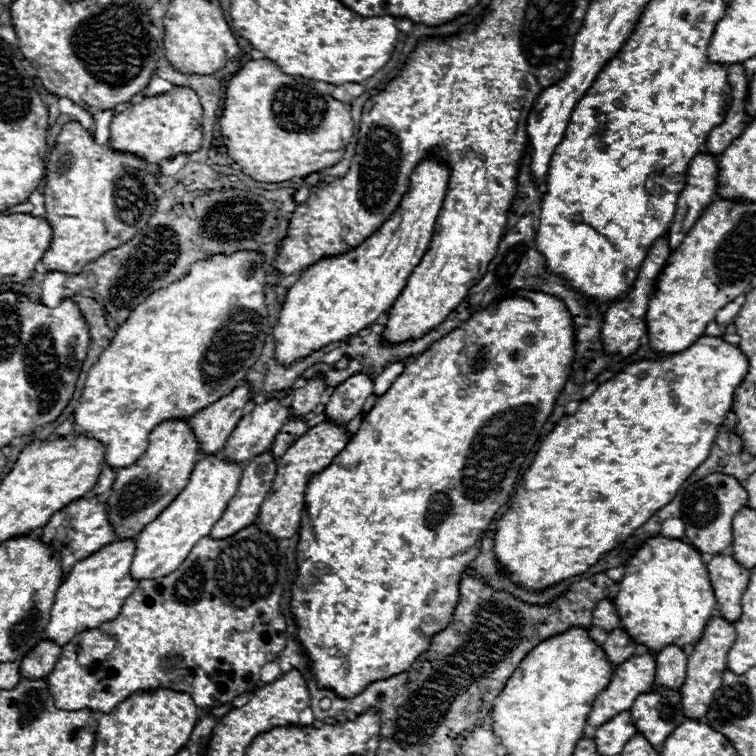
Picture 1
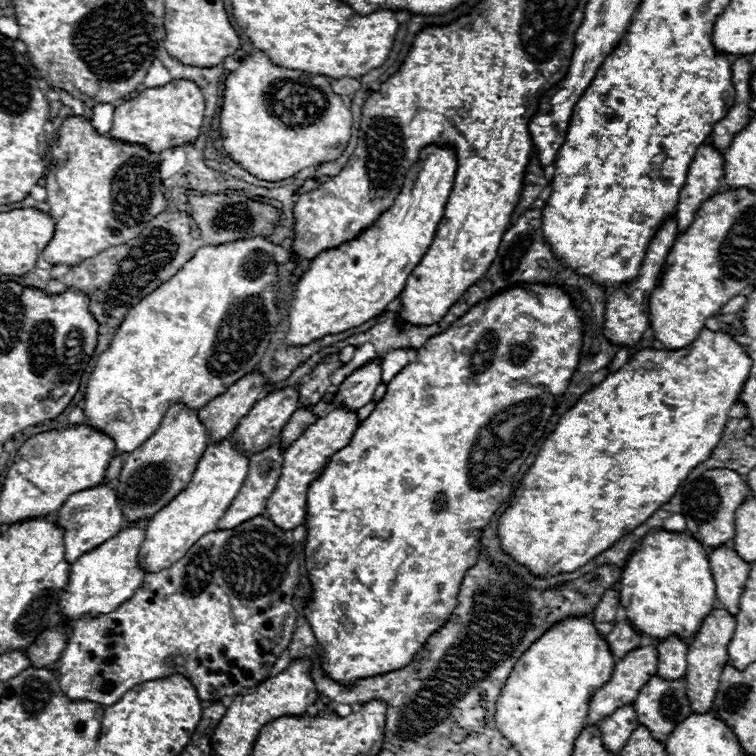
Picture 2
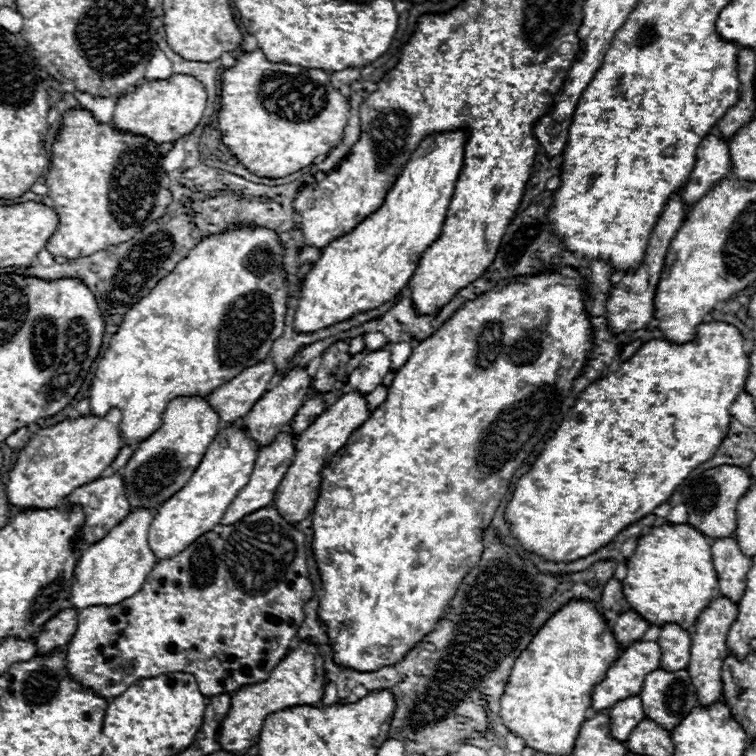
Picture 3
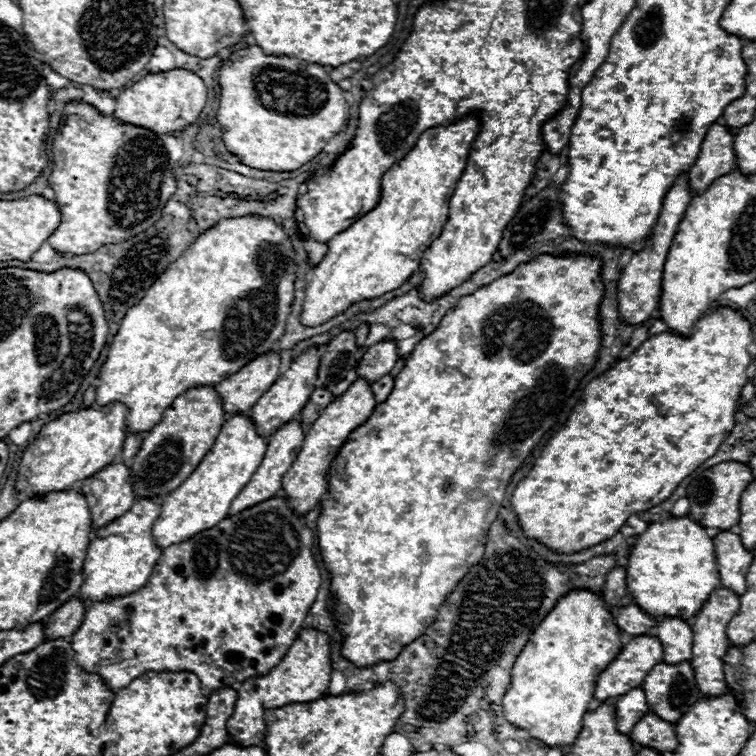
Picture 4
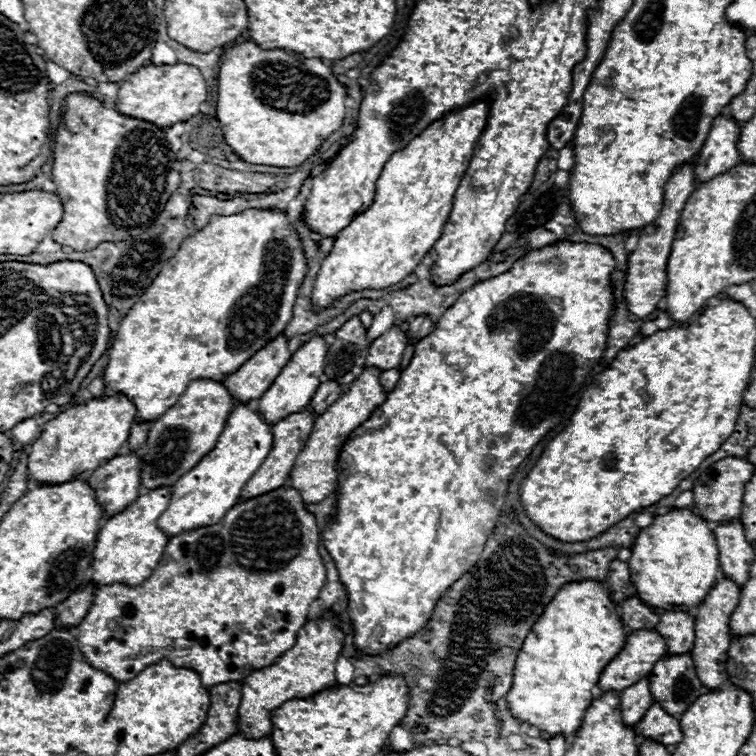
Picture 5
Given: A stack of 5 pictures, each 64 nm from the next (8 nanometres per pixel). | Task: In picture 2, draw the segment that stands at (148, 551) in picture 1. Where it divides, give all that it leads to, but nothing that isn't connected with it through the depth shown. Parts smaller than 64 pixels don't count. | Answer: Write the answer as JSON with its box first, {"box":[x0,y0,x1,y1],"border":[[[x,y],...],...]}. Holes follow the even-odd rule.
{"box":[138,438,250,574],"border":[[[228,438],[224,442],[218,442],[206,448],[188,486],[168,506],[164,506],[164,510],[160,510],[156,518],[152,518],[146,524],[146,536],[138,552],[138,564],[144,568],[144,572],[150,574],[150,572],[160,572],[164,568],[170,568],[204,534],[214,532],[218,520],[224,516],[226,508],[236,498],[248,474],[248,464],[250,464],[250,458],[238,454],[230,446]]]}

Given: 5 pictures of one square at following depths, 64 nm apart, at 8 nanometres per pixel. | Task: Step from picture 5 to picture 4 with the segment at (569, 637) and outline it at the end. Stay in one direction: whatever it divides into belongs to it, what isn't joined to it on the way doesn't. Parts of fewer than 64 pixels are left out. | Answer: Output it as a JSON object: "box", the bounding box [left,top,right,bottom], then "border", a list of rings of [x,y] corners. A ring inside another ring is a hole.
{"box":[502,590,622,746],"border":[[[578,590],[568,594],[568,598],[560,598],[548,618],[540,622],[540,626],[536,626],[532,638],[514,662],[508,692],[502,698],[506,720],[512,722],[516,728],[530,732],[532,740],[540,742],[542,746],[572,746],[582,728],[582,716],[588,712],[588,704],[592,702],[596,678],[620,654],[620,650],[622,634],[616,628],[614,618],[606,610],[606,604],[600,596],[586,590]]]}

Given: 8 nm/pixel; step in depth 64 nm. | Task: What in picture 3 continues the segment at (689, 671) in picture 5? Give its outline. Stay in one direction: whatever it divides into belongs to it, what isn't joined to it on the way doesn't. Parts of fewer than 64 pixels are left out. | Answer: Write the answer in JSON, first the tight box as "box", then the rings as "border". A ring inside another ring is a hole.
{"box":[640,668,696,730],"border":[[[660,668],[654,670],[642,686],[640,700],[644,718],[654,720],[664,730],[674,730],[696,706],[696,696],[686,670],[680,670],[678,674],[668,674]]]}

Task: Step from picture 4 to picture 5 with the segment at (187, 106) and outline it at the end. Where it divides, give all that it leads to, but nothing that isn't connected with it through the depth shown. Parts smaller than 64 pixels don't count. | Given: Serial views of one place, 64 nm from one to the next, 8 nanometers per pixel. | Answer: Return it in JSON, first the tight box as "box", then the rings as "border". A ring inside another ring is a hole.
{"box":[116,64,206,128],"border":[[[146,64],[138,70],[138,74],[132,74],[132,78],[128,78],[120,90],[118,90],[118,98],[116,98],[116,110],[124,116],[130,118],[140,118],[144,122],[152,122],[158,128],[170,128],[178,122],[186,122],[192,116],[196,116],[200,112],[200,106],[206,100],[206,82],[202,78],[202,74],[188,64],[174,64],[174,66],[154,66],[154,64]]]}

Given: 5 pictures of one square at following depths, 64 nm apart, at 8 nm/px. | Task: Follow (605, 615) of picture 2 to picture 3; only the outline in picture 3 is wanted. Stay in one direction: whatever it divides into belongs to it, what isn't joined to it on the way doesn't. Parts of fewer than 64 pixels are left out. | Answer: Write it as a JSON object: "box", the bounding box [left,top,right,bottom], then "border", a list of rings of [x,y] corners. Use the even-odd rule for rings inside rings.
{"box":[600,578,624,612],"border":[[[612,578],[612,580],[608,582],[608,586],[604,586],[604,594],[602,594],[602,600],[600,600],[600,608],[602,608],[602,610],[620,612],[622,600],[624,600],[622,584],[620,584],[620,580]]]}

